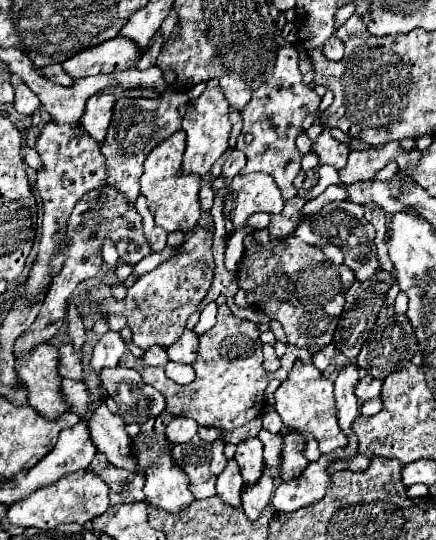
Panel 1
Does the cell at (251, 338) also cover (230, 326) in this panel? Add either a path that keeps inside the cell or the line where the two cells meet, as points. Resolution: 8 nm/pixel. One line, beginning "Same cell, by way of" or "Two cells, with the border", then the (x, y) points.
Same cell, by way of (240, 337)

